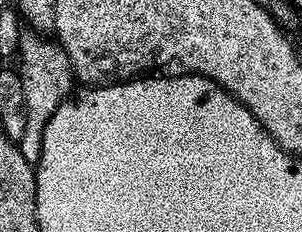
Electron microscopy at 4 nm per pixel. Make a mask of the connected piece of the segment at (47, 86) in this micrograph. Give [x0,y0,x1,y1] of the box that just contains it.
[17,36,76,164]

